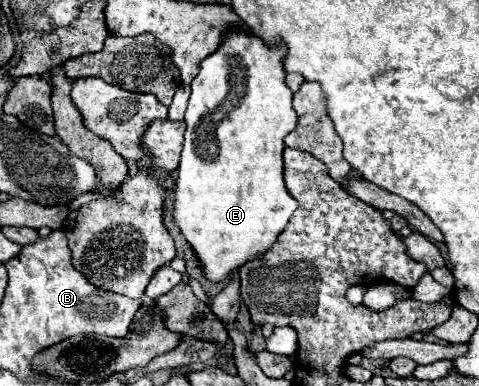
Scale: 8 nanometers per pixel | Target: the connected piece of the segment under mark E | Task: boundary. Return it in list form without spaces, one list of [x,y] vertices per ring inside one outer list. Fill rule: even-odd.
[[[233,30],[225,36],[221,48],[201,62],[201,70],[191,84],[191,98],[189,98],[189,106],[187,106],[187,112],[185,112],[185,124],[187,124],[185,144],[183,144],[181,162],[179,162],[177,180],[175,180],[175,190],[173,190],[173,194],[175,194],[173,222],[179,226],[185,242],[191,246],[195,258],[199,260],[203,276],[213,284],[229,278],[239,266],[255,260],[257,256],[263,256],[275,244],[277,236],[285,230],[291,214],[299,206],[297,200],[289,194],[289,190],[285,188],[285,182],[283,182],[283,150],[285,150],[283,138],[297,126],[297,114],[293,112],[293,106],[291,106],[293,92],[285,84],[285,68],[283,68],[283,62],[281,62],[283,56],[285,56],[285,48],[269,48],[269,46],[265,46],[265,42],[261,38],[253,36],[251,32]]]

